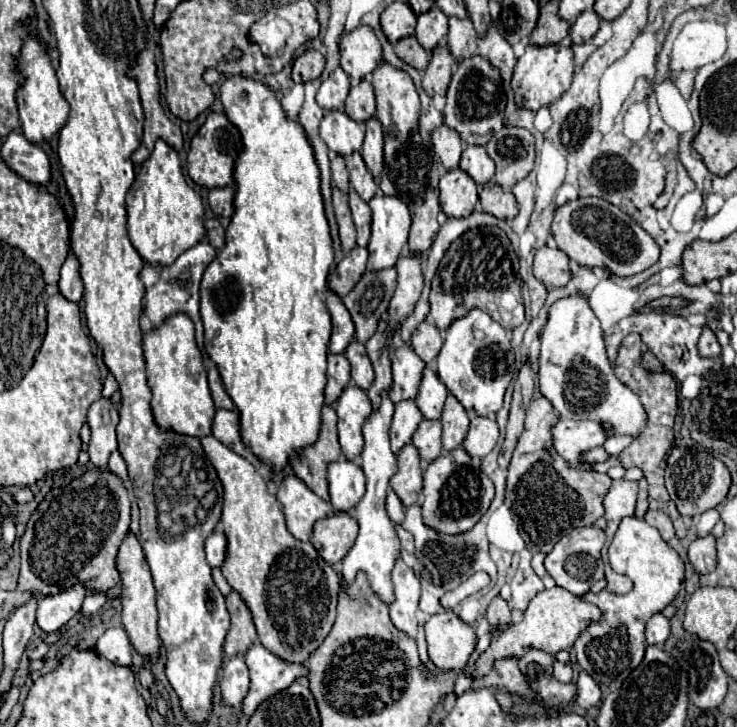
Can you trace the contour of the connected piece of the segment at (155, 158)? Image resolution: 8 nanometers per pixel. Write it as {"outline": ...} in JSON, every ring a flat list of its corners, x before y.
{"outline":[[163,140,155,142,155,150,143,162,135,182,129,188,127,214,129,238,141,258,151,264,167,266,167,262,175,262,183,250,189,250,205,236,203,200,191,186,187,186,179,154]]}

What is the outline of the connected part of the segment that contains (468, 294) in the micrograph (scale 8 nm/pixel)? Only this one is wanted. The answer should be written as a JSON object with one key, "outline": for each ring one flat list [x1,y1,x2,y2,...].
{"outline":[[479,226,463,232,451,242,437,274,431,280,431,320,439,330,445,330,455,318,479,306,505,330,513,330,523,322,523,300,519,280,517,254,507,234,497,226]]}

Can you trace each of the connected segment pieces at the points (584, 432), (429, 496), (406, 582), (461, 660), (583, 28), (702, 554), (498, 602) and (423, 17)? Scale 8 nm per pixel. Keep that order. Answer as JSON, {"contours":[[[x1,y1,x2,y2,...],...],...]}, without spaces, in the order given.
{"contours":[[[559,420,553,430,553,446,571,468,579,468,583,452,603,446,605,440,601,424,591,420]],[[459,446,435,458,423,474,423,520,427,522,427,526,445,534,459,534,463,530,471,530,487,512,493,494,495,490,491,478,481,468,475,468,473,458]],[[397,558,393,568,393,594,395,600,389,606,389,614,393,624,409,634,411,638,417,636,417,602,419,602,419,580,415,578,413,570]],[[453,610,433,614,425,624,429,658,439,670,461,670,475,652,473,624,463,622]],[[585,10,571,26,571,40,573,44,583,44,587,40,591,40,595,36,595,32,599,30,601,18,595,14,595,10]],[[707,536,707,538,697,538,695,542,691,542,689,552,687,552,689,564,693,566,693,570,703,576,715,570,717,564,717,550,715,550,715,538]],[[501,596,493,598,487,612,485,612,489,624,495,624,495,626,509,626,511,624,511,610,509,610,509,604,507,600,503,600]],[[437,6,419,14,415,36,425,50,433,50,447,36,447,16]]]}

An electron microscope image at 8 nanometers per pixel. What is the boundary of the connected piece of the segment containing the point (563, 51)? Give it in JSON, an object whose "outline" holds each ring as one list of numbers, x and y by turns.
{"outline":[[527,44,525,54,517,60,515,72,513,72,513,90,515,90,515,102,519,106,529,110,539,110,541,106,553,104,569,86,573,80,573,50,565,44,547,44,547,46,535,46]]}

